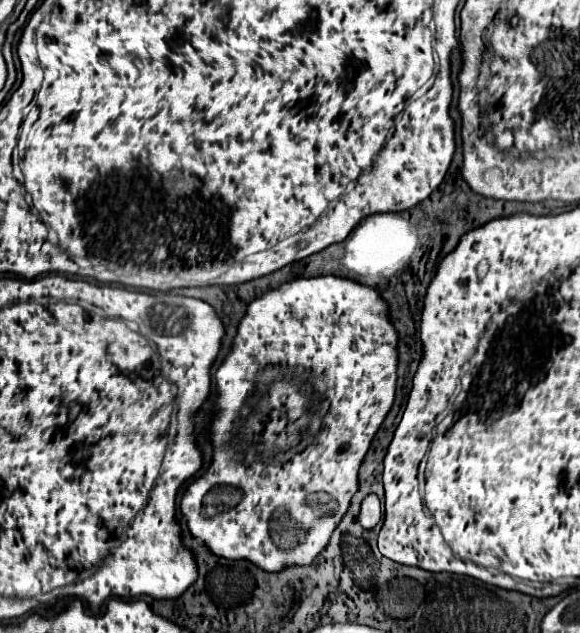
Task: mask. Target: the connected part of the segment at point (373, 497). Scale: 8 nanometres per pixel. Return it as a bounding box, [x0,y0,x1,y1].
[359,494,381,528]

